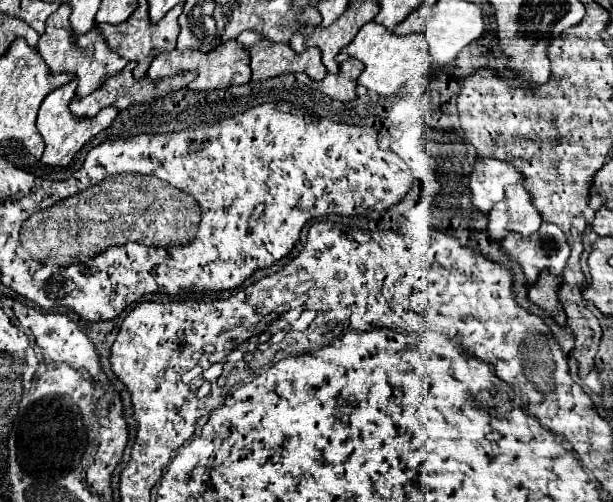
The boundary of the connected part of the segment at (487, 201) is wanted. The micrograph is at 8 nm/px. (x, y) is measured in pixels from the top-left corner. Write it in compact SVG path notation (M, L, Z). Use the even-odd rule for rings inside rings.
M477 157L475 169L471 175L471 193L475 207L487 215L493 207L493 203L503 201L505 187L515 185L521 181L519 169L515 165L507 165L507 161L495 161L491 157L481 159Z

